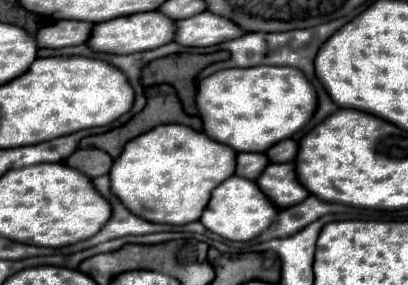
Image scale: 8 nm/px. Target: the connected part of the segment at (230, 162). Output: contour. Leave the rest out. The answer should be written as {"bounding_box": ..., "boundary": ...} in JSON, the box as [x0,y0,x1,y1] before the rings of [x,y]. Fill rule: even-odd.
{"bounding_box":[110,124,236,226],"boundary":[[[162,124],[152,128],[150,132],[136,136],[124,146],[122,154],[114,160],[110,178],[112,178],[114,194],[122,200],[122,204],[128,210],[132,210],[132,214],[158,224],[182,226],[200,220],[212,190],[224,180],[228,180],[228,176],[234,176],[234,160],[236,160],[234,148],[226,144],[218,144],[204,132],[198,132],[184,124]]]}

